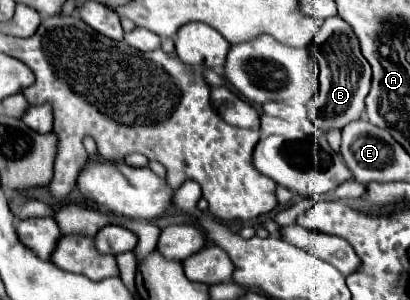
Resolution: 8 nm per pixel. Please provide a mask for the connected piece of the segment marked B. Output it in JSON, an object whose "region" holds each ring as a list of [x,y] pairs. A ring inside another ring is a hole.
{"region":[[[339,16],[323,20],[311,44],[311,58],[319,70],[319,90],[307,106],[313,124],[319,130],[329,132],[331,128],[343,128],[345,124],[359,120],[365,112],[365,96],[369,94],[371,66],[361,56],[359,42],[351,26]]]}

